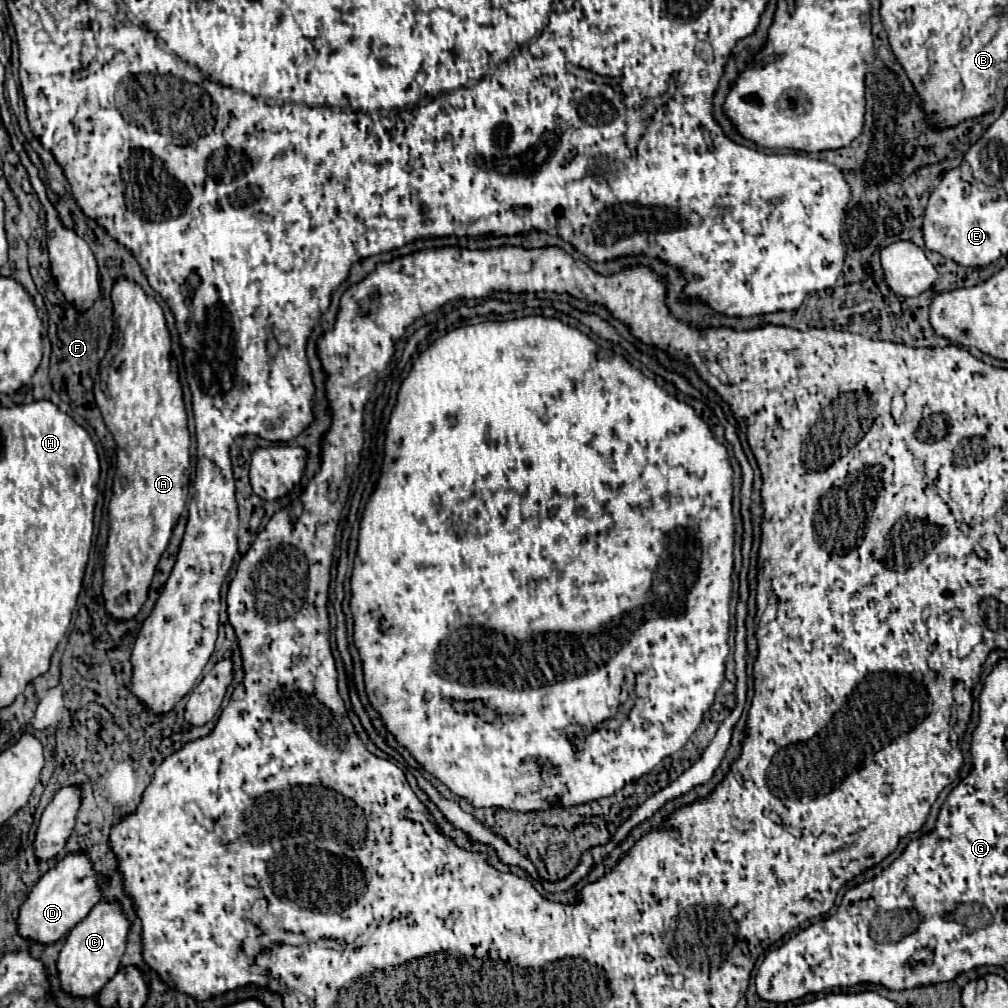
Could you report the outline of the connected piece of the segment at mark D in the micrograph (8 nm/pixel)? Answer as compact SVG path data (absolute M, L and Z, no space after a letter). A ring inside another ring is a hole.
M68 854L54 868L50 868L28 894L16 920L18 934L22 938L28 938L40 944L58 942L82 918L86 918L86 914L92 910L94 904L100 902L100 884L102 880L92 870L92 864L86 858L86 854Z

